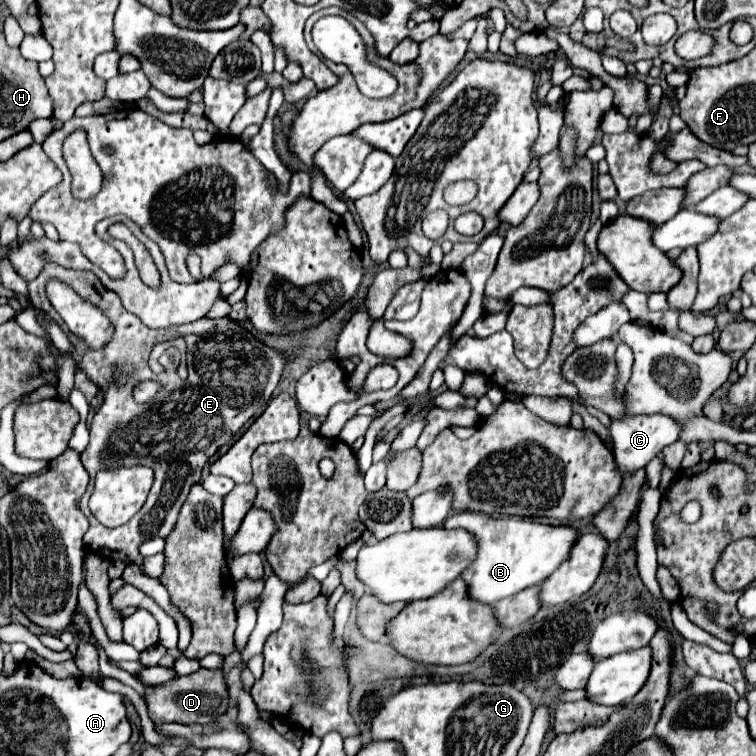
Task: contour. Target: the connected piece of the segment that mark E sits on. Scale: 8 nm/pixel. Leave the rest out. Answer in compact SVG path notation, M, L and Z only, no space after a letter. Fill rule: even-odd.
M220 317L220 319L202 319L202 321L198 321L198 323L190 323L190 325L180 325L180 327L172 327L172 329L168 329L170 333L172 333L172 337L184 337L184 341L186 341L186 361L188 361L188 379L186 381L180 381L180 379L174 379L174 377L160 377L160 383L162 383L162 389L160 389L160 393L156 393L156 397L154 397L154 401L152 403L144 403L144 405L140 405L140 403L136 403L134 401L134 397L132 397L132 391L134 391L134 387L136 387L136 383L140 383L140 381L144 381L144 379L150 379L150 375L146 375L146 373L142 373L142 371L138 371L138 367L136 367L136 371L134 373L126 373L126 383L120 383L120 381L116 381L116 377L110 373L110 357L150 357L150 351L152 351L152 347L156 345L156 341L162 341L162 331L152 331L152 329L144 329L144 333L140 335L140 337L128 337L128 327L122 327L118 333L116 333L116 339L112 341L112 345L108 345L108 347L104 347L102 351L90 351L78 337L74 337L70 343L72 343L72 351L70 351L70 359L74 361L74 365L76 365L76 369L82 369L86 375L88 375L88 379L92 381L92 383L96 383L98 387L100 387L100 391L104 391L104 403L102 403L102 407L100 407L100 413L96 413L94 417L92 417L92 423L90 423L90 443L88 443L88 447L82 451L82 463L84 463L84 467L86 467L86 471L90 473L90 477L94 477L100 469L112 469L112 467L120 467L120 463L122 463L122 467L128 467L128 465L146 465L146 467L150 467L152 471L154 471L154 475L156 475L156 479L154 479L154 487L152 487L152 491L150 491L150 495L148 495L148 499L146 499L146 505L130 519L130 523L126 523L126 525L120 525L118 529L108 529L108 527L104 527L92 513L90 513L90 509L88 509L88 497L90 497L90 493L92 493L92 489L88 489L88 493L82 497L82 501L80 501L80 507L82 507L82 511L84 511L84 515L90 519L90 529L88 529L88 533L84 535L84 547L88 549L88 551L92 551L92 553L100 553L104 559L122 559L122 561L128 561L128 563L136 563L136 565L140 565L142 567L142 557L140 557L140 553L138 553L138 545L142 543L142 541L146 541L146 539L152 539L152 537L166 537L168 533L170 533L170 527L176 523L176 517L178 517L178 513L180 513L180 505L184 503L184 499L186 499L186 495L188 495L188 489L196 483L196 481L200 481L200 473L202 473L202 467L208 463L208 459L222 447L222 445L226 445L232 437L234 437L234 433L238 433L238 429L248 421L248 419L252 419L254 415L256 415L256 411L262 411L264 407L266 407L266 403L270 401L270 397L272 397L272 393L274 393L274 389L278 387L278 381L280 381L280 377L282 377L282 371L284 371L284 367L286 367L286 363L288 363L288 357L284 357L280 351L276 351L276 349L272 349L272 347L266 347L262 341L254 341L254 335L250 333L250 331L246 331L244 327L240 327L238 323L234 323L230 317ZM140 417L148 417L148 423L136 423L136 419L140 419Z

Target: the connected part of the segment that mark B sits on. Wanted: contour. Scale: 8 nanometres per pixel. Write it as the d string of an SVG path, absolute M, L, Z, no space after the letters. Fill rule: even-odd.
M460 511L444 521L448 529L466 529L476 539L476 557L464 569L462 579L468 587L468 597L480 603L494 605L496 601L516 595L526 587L540 585L552 571L558 569L560 561L568 557L576 537L580 535L574 527L552 527L532 523L520 517L496 519L484 513Z

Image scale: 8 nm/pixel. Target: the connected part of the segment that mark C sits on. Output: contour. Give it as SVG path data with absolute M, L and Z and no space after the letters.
M654 415L654 417L632 417L628 421L612 421L608 431L614 439L614 459L620 463L628 461L628 467L616 467L616 471L620 475L632 475L638 469L646 467L648 461L652 461L664 447L668 447L678 439L680 425L676 425L672 417Z

